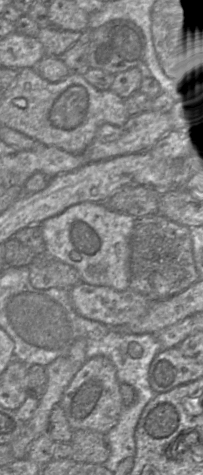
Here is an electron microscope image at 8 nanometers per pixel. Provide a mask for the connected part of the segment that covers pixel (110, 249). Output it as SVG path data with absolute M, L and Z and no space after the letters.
M107 202L72 205L41 222L46 254L75 267L83 282L127 290L131 288L131 238L137 218L111 209Z

